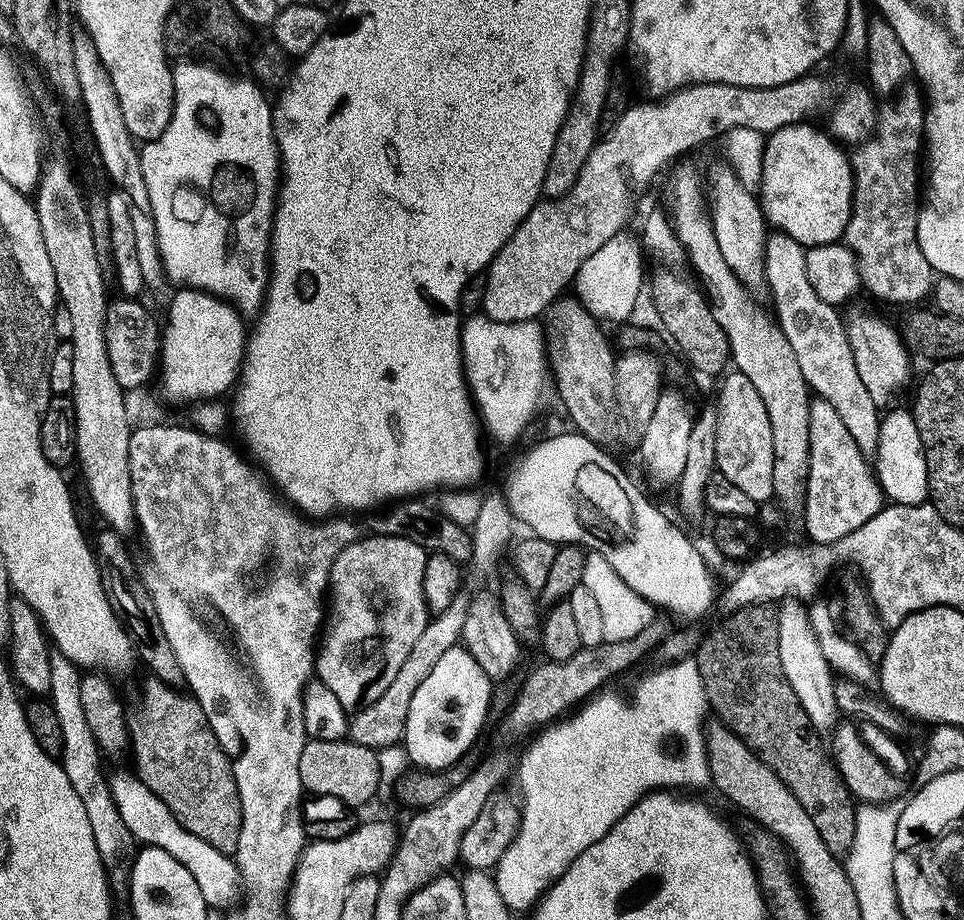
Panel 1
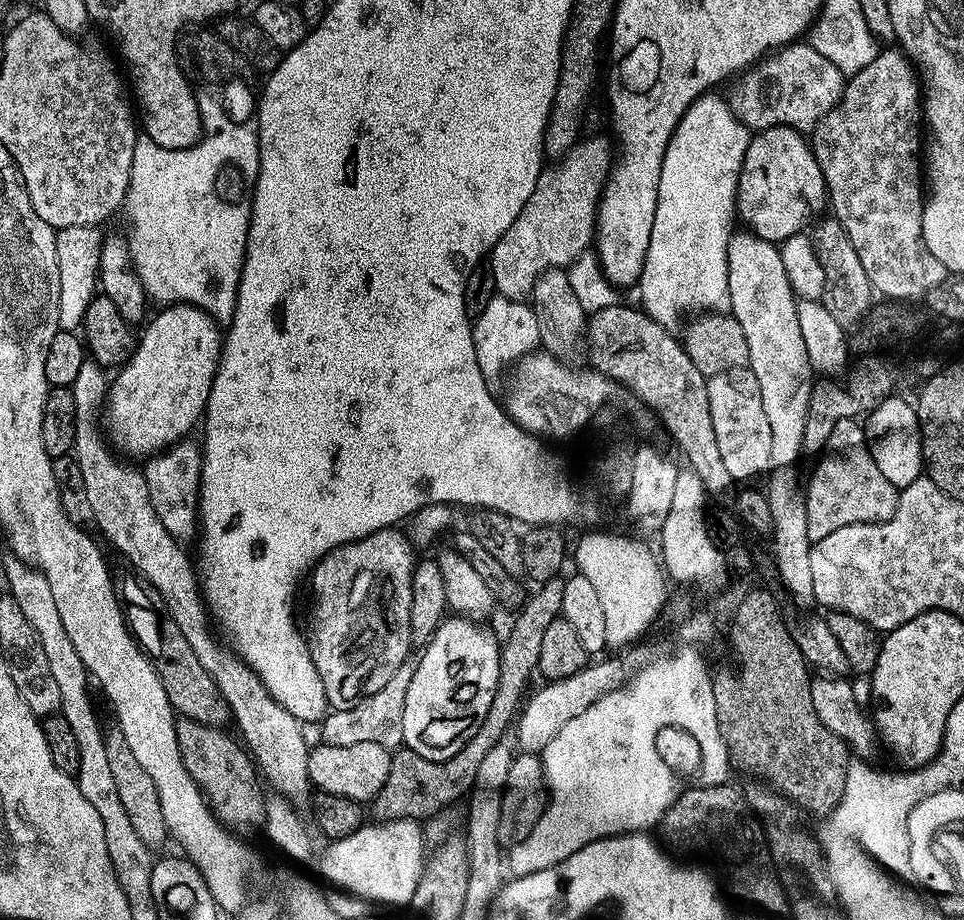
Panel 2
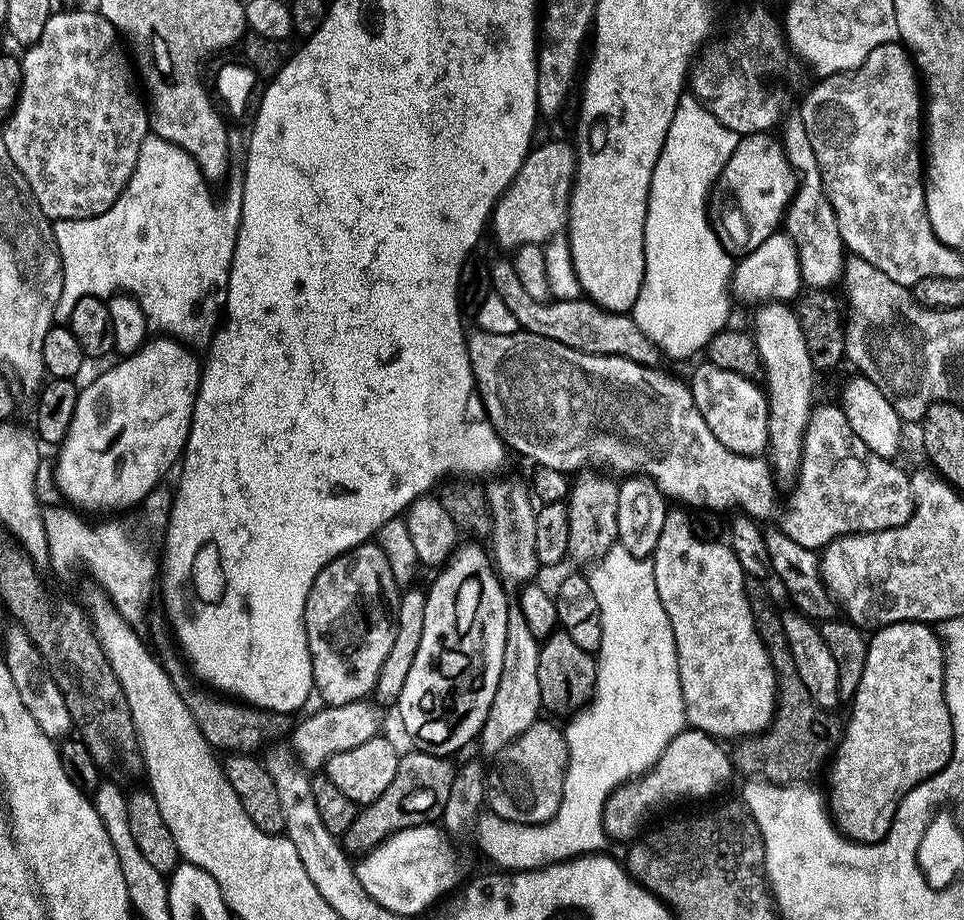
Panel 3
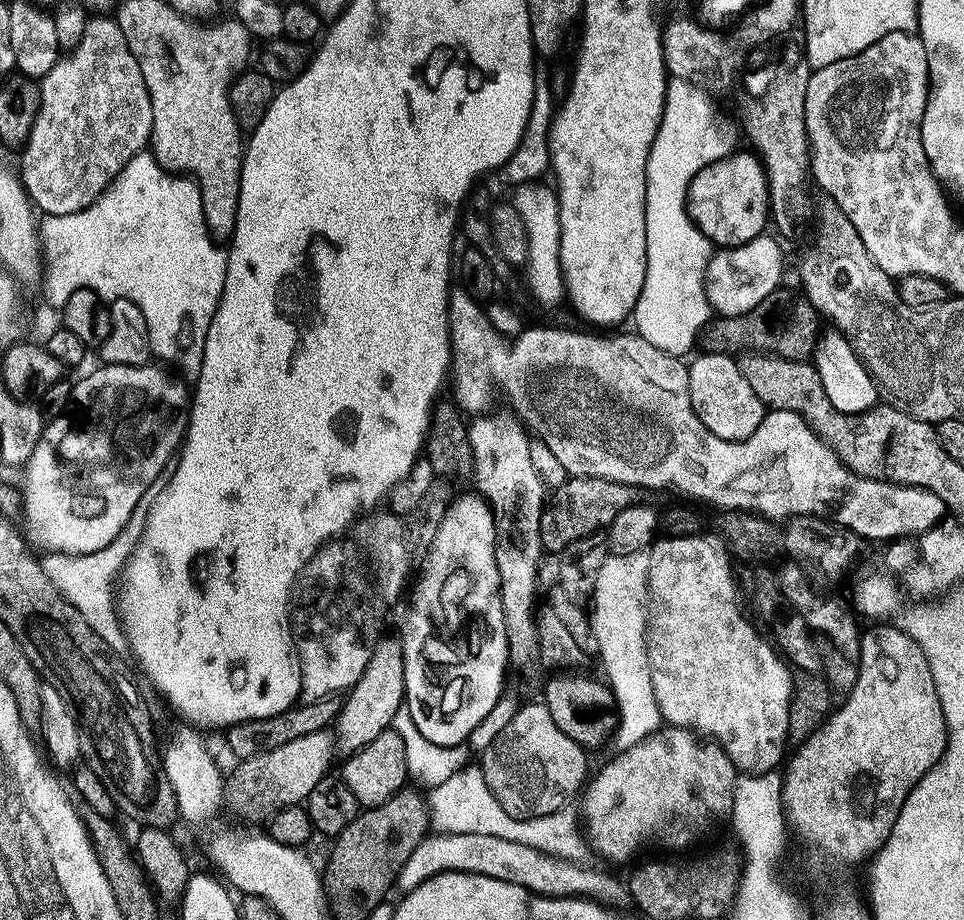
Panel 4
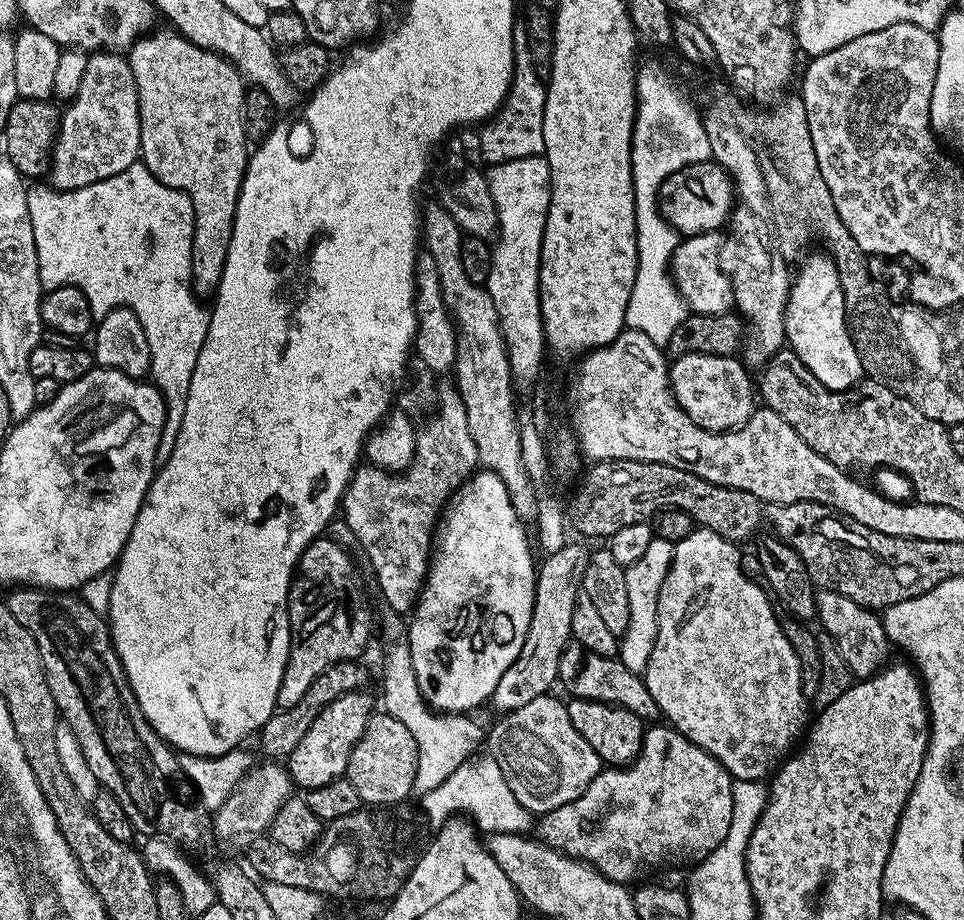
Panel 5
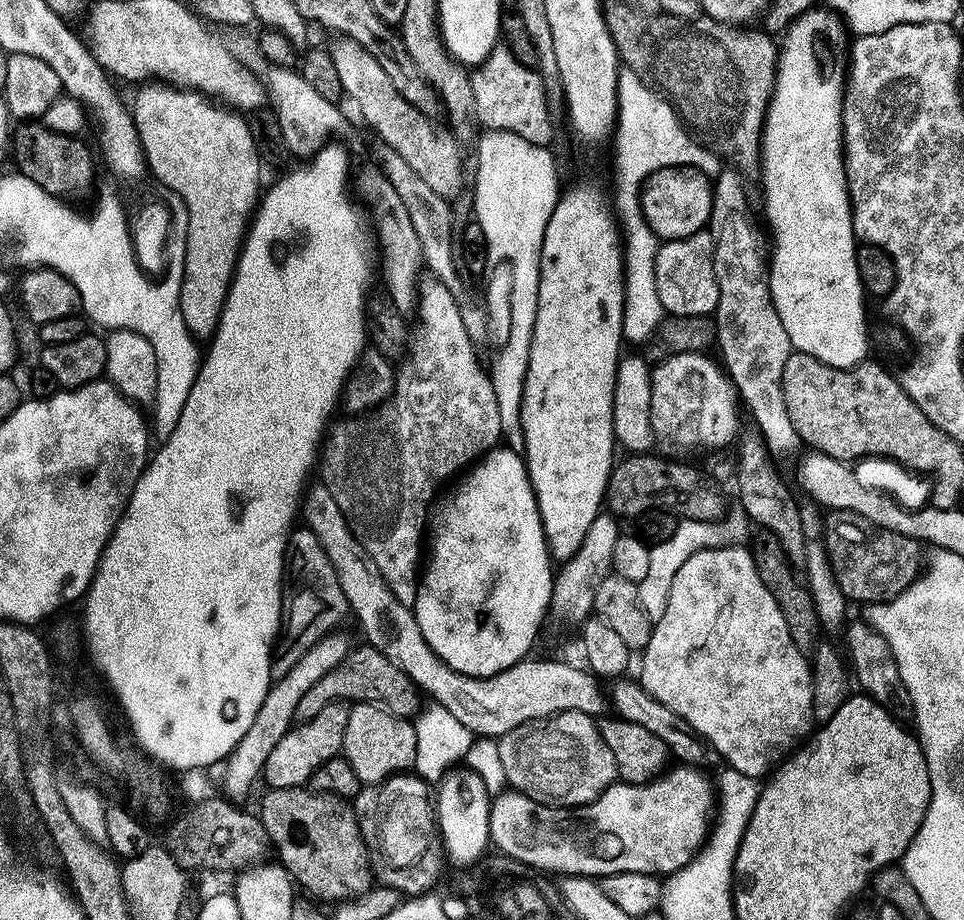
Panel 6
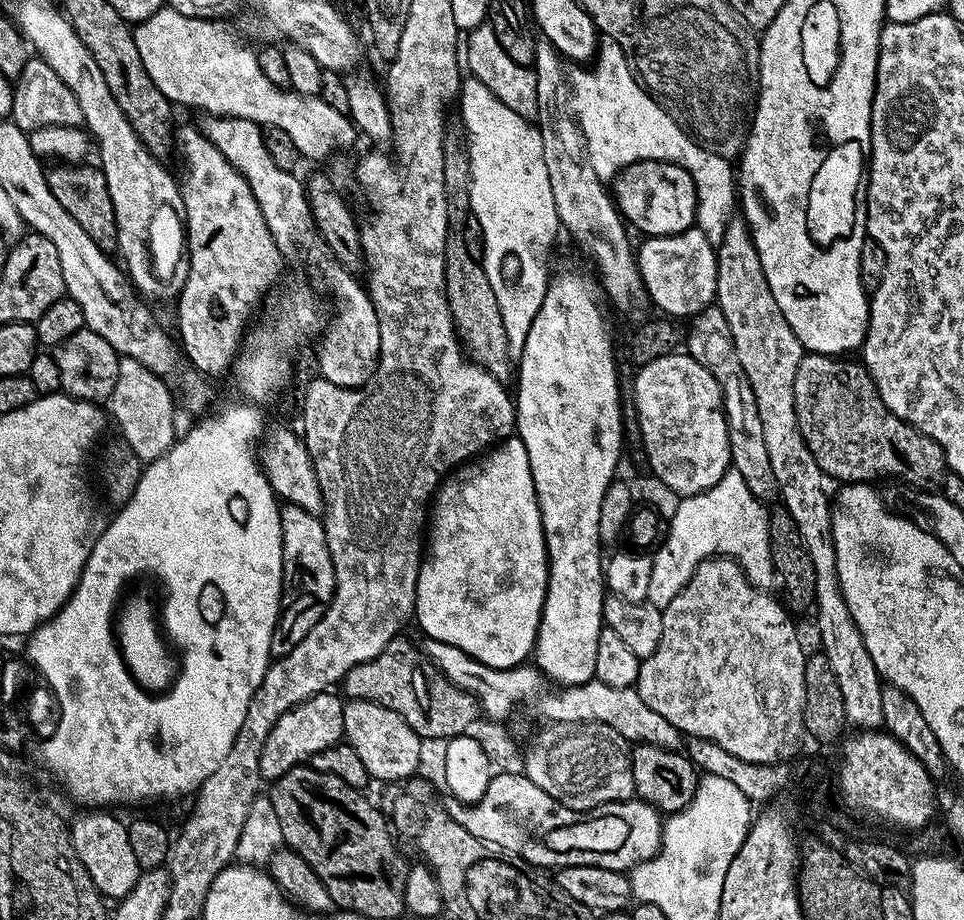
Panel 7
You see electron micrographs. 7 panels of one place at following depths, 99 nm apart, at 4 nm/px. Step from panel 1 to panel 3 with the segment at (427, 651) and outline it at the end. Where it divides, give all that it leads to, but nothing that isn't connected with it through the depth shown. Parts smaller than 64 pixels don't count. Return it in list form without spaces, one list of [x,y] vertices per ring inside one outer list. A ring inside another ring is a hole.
[[[362,699],[342,706],[333,704],[320,706],[312,716],[306,717],[301,723],[299,721],[290,734],[293,746],[291,749],[298,757],[299,765],[308,772],[319,771],[334,754],[353,749],[354,746],[360,746],[363,742],[379,735],[381,709],[375,703],[372,703],[373,705],[368,703],[372,702]]]

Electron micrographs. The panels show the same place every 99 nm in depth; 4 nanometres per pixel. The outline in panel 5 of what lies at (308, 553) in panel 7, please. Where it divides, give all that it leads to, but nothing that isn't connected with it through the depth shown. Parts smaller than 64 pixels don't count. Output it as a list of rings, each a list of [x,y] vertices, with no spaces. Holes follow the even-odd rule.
[[[321,538],[306,546],[306,550],[300,555],[300,560],[296,564],[288,599],[291,615],[300,616],[300,621],[297,619],[294,624],[292,652],[288,655],[288,665],[276,699],[277,709],[289,708],[302,702],[302,698],[306,698],[306,690],[310,690],[314,680],[338,662],[359,661],[368,639],[372,636],[372,612],[364,601],[364,584],[356,573],[356,564],[348,557],[348,552],[342,545],[328,539]]]

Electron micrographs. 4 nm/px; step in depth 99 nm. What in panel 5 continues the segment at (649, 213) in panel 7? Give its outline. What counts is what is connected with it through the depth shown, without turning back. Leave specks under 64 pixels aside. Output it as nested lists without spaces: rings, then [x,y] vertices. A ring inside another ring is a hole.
[[[690,164],[662,181],[658,193],[658,211],[669,229],[677,228],[684,232],[680,234],[685,237],[712,234],[715,228],[723,229],[727,225],[730,215],[728,188],[730,192],[730,181],[719,164]]]

